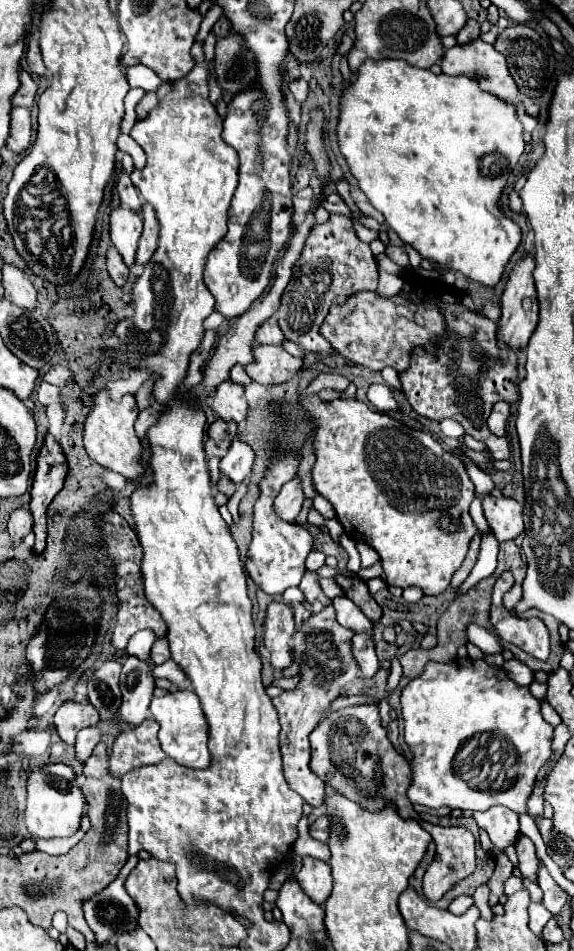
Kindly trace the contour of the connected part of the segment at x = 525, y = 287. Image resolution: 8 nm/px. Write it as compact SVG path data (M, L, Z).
M531 254L519 258L507 278L505 290L501 294L501 320L499 320L499 340L507 346L511 346L515 352L523 346L527 346L537 322L539 322L539 304L535 294L535 282L533 282L533 268L535 260Z

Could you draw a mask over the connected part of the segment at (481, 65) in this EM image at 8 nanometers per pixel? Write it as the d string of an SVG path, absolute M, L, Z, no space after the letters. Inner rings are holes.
M481 38L465 44L465 46L453 46L453 48L449 48L443 54L441 68L443 68L443 72L447 76L459 76L459 74L477 76L479 78L479 86L483 90L487 90L487 92L491 92L491 94L495 94L499 98L505 98L511 104L519 104L521 102L521 94L519 94L513 78L509 76L509 70L507 70L507 64L505 64L505 56L499 54L493 44L487 44Z

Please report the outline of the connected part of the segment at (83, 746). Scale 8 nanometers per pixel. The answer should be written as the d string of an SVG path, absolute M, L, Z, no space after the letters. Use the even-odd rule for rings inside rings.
M89 726L89 728L83 728L79 734L77 734L77 744L75 744L75 750L77 750L77 758L81 762L85 762L85 758L89 758L89 754L93 752L93 748L97 746L97 742L101 740L103 732L97 728L97 726Z

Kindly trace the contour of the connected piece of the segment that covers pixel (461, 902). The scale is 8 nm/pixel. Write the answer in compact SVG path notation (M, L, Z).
M457 896L457 898L451 902L449 910L451 910L453 914L465 914L471 904L473 904L473 898L471 898L471 896Z

